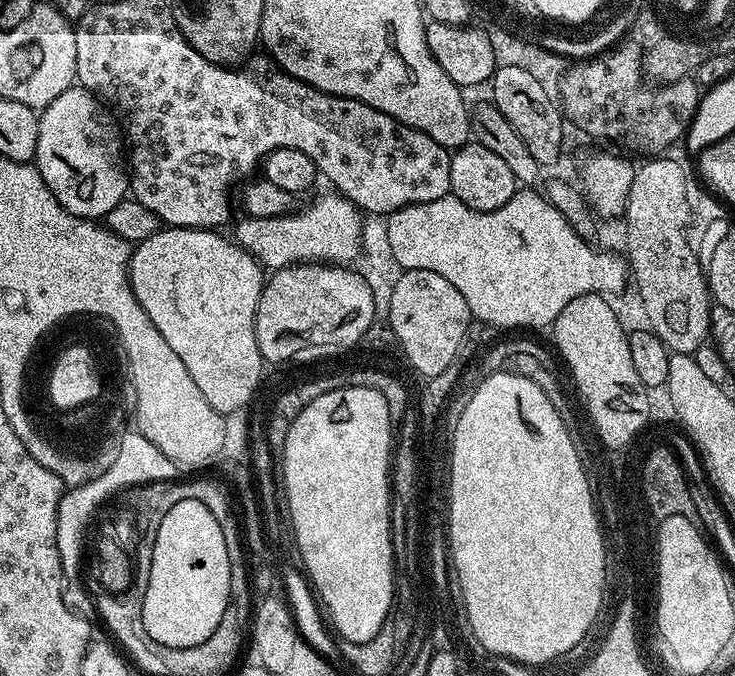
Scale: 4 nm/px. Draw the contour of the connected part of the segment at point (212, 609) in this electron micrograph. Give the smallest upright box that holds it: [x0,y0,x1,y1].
[139,498,234,648]

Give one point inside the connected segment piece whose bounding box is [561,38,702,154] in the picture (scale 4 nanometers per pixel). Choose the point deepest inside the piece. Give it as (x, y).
(616, 104)

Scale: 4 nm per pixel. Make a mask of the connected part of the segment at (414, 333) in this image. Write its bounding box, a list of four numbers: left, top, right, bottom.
[387,270,474,378]

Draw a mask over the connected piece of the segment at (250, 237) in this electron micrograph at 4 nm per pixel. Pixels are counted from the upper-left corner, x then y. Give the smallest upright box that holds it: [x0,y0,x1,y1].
[235,190,362,269]

